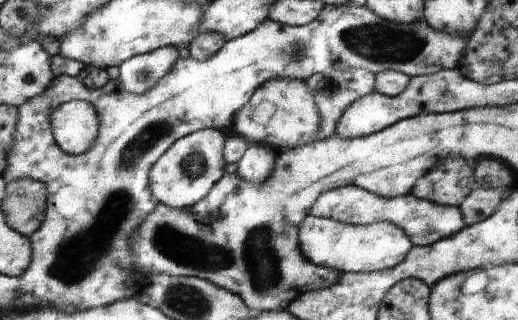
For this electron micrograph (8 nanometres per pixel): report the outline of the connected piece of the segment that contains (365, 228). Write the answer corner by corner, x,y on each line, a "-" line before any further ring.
312,213
305,217
300,225
301,252
314,265
326,266
343,273
372,273
385,271
401,264
413,249
413,241
398,225
388,222
376,222
368,225
350,225
326,217
316,217

